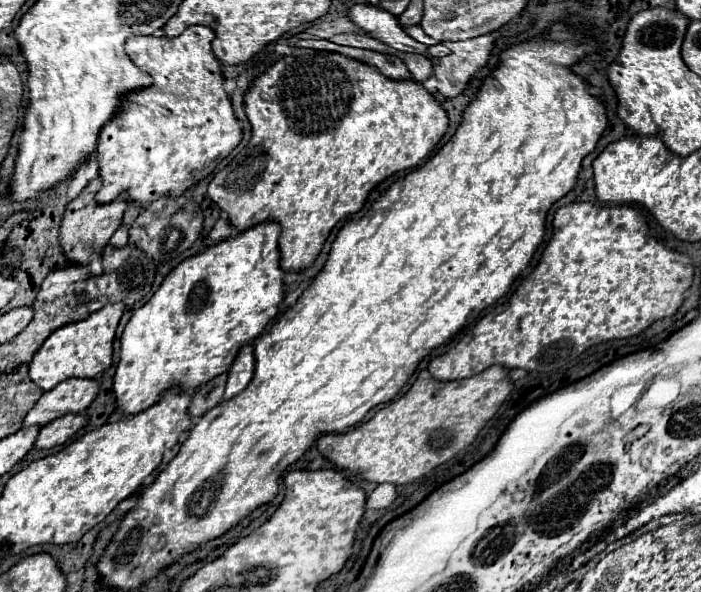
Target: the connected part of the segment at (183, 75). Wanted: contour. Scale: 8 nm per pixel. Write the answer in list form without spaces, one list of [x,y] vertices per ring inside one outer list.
[[[194,25],[174,39],[148,35],[126,41],[128,57],[134,61],[134,65],[138,65],[154,79],[154,85],[150,89],[130,93],[124,101],[122,111],[102,129],[98,137],[96,157],[102,177],[102,189],[96,193],[98,203],[106,205],[126,193],[126,201],[134,201],[142,209],[146,209],[152,201],[164,195],[180,197],[192,185],[208,177],[216,169],[216,165],[226,159],[242,141],[242,129],[224,91],[220,63],[212,53],[212,39],[214,29]]]

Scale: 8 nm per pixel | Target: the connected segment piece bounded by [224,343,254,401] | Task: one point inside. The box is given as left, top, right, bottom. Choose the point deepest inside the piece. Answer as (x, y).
(240, 373)

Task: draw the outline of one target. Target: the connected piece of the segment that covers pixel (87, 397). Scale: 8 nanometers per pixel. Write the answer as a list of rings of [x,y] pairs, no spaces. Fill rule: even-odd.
[[[70,379],[56,385],[52,391],[44,393],[40,401],[28,411],[24,427],[44,427],[50,421],[66,415],[80,413],[96,399],[100,383],[94,379]]]

